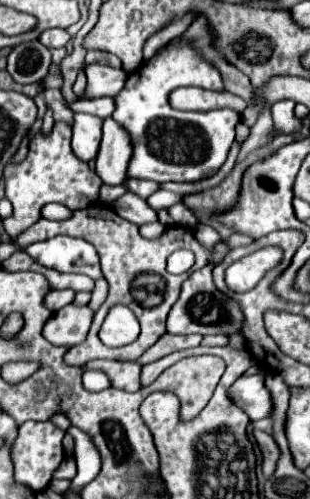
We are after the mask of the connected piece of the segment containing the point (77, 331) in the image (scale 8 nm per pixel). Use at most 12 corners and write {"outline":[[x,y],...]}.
{"outline":[[70,303],[56,311],[42,335],[52,345],[86,339],[94,313]]}

